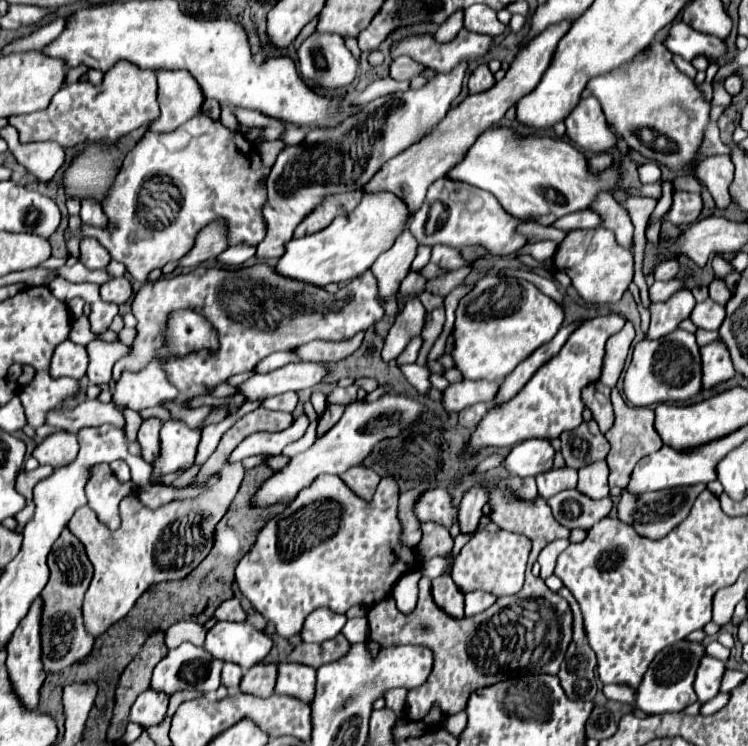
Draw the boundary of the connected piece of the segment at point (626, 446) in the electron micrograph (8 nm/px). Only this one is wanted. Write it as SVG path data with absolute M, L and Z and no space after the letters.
M616 387L611 391L611 401L615 407L615 425L609 429L609 433L605 433L605 439L611 445L611 451L607 455L607 465L611 469L609 473L609 487L619 487L623 489L629 483L629 475L633 471L633 467L637 465L637 461L653 451L657 451L663 443L659 433L653 429L653 409L637 409L637 407L629 407L619 389Z

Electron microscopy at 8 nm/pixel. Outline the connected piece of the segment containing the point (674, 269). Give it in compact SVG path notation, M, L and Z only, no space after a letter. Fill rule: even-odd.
M671 259L671 261L665 261L661 263L657 269L655 269L655 279L659 281L669 281L669 279L675 279L677 273L681 269L681 263L677 259Z

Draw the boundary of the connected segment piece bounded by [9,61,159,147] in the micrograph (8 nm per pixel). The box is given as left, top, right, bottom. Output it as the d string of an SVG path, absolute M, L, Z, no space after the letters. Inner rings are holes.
M117 61L105 75L101 85L91 85L89 81L77 81L73 85L63 87L51 101L51 105L43 111L29 113L29 115L17 115L9 117L9 123L17 127L19 141L31 143L31 141L57 141L61 147L77 147L85 141L99 143L99 141L115 141L133 129L155 121L159 117L159 103L157 103L157 75L155 71L143 71L137 65L131 65L129 61Z

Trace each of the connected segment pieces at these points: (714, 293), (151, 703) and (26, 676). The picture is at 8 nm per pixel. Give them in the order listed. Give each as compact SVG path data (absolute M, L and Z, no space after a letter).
M718 279L718 283L712 283L712 289L709 291L709 297L716 303L726 305L727 299L731 297L731 291L727 289L727 283L724 279Z
M147 689L133 703L131 713L129 713L129 721L137 723L143 729L161 725L167 717L167 707L169 707L169 697L165 697L163 693L153 693L151 689Z
M35 599L29 613L23 617L17 633L13 633L13 641L9 641L7 649L7 671L13 691L21 699L27 709L35 709L39 701L39 689L45 681L45 671L41 665L41 639L39 639L39 617L41 617L41 599Z

